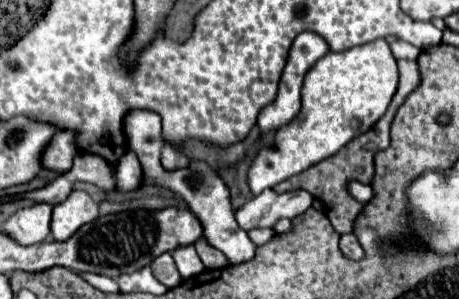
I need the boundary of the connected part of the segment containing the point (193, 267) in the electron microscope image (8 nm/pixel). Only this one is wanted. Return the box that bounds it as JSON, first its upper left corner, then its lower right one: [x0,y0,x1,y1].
[173,246,205,278]

